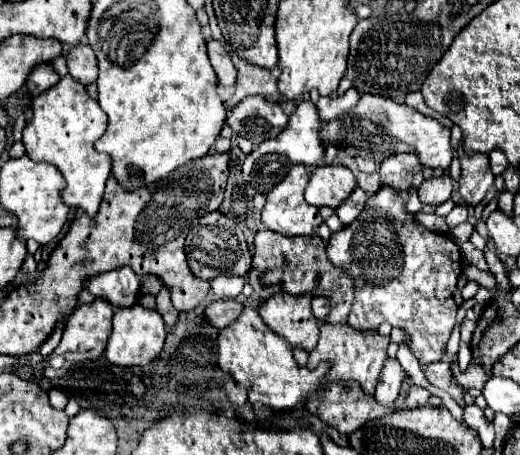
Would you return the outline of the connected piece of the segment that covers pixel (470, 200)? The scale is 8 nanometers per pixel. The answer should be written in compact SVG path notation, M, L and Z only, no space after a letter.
M459 146L459 156L461 156L461 180L459 180L459 190L461 196L467 204L475 206L483 200L485 192L493 186L493 172L489 168L489 158L485 154L475 154L467 156L463 152L463 146Z

